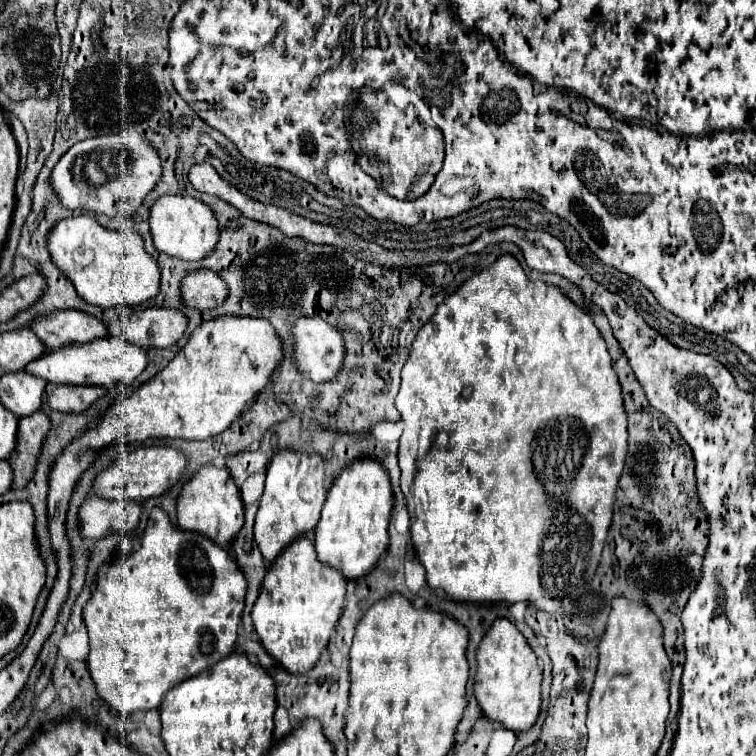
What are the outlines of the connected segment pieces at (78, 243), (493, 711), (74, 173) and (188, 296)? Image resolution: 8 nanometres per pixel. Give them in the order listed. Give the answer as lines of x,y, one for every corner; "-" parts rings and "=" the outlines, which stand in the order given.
87,215
69,217
55,225
47,247
57,267
75,285
79,297
91,305
139,305
159,293
161,267
157,259
145,251
143,237
133,227
113,231
101,227
93,217
=
497,619
487,635
483,637
479,651
477,651
477,675
475,675
475,695
479,701
479,707
483,709
483,715
489,717
489,721
501,723
503,727
521,733
529,731
541,713
541,667
537,661
537,655
529,647
527,639
521,635
521,631
507,619
=
121,131
117,135
91,137
75,143
55,165
51,173
51,185
57,191
61,203
69,209
87,209
117,217
135,213
147,193
161,179
161,159
151,143
139,135
=
199,269
183,279
181,293
185,307
189,309
215,309
227,299
227,285
223,285
223,279
217,273

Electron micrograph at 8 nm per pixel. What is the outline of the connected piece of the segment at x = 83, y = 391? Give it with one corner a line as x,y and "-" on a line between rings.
53,385
47,391
45,403
53,411
61,413
83,413
87,411
99,397
105,395
105,389
95,389
95,385
85,385
75,389
69,385

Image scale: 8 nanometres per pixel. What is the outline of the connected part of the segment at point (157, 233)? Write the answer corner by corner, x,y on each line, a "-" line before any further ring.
163,195
151,207
151,235
153,243
161,253
171,257
179,257
185,261
199,261
207,257
217,241
219,241
219,223
215,221
215,213
203,201
191,195

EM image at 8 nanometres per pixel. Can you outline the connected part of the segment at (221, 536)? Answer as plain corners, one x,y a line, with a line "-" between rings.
201,467
191,481
185,483
179,499
177,499
177,517
179,517
179,529
185,531
197,531
203,533
207,539
215,541
219,547
227,547
237,537
239,529
243,527
243,501
241,491
233,483
233,477
227,469
215,469
215,467

